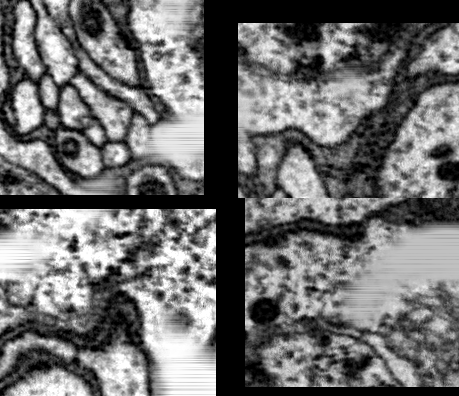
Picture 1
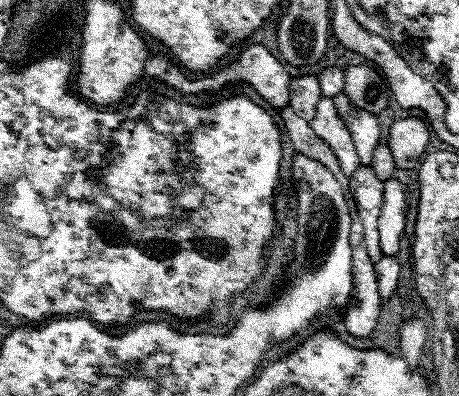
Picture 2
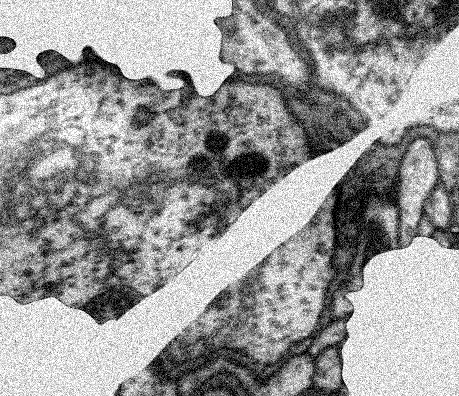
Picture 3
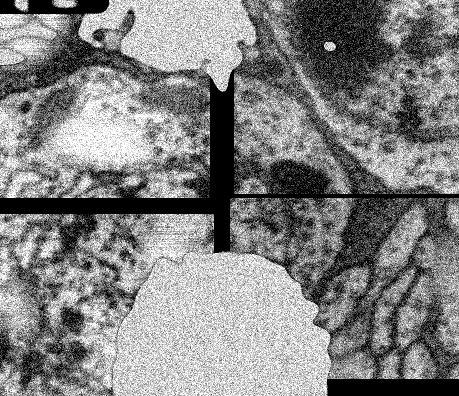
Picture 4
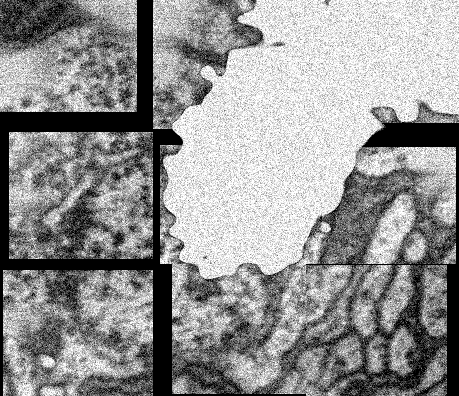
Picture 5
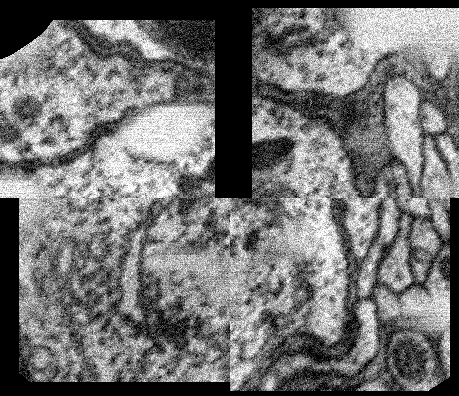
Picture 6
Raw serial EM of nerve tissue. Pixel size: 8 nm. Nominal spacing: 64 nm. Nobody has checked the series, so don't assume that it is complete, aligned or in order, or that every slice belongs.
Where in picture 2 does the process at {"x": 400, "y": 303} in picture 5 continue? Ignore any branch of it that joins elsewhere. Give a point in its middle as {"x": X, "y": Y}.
{"x": 390, "y": 222}

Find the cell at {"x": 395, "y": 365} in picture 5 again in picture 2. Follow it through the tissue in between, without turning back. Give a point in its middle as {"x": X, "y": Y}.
{"x": 406, "y": 138}

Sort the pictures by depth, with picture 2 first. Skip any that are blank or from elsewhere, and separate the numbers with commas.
2, 3, 1, 6, 5, 4

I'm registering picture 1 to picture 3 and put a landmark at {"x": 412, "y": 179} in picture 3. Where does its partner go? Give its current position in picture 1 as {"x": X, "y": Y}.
{"x": 305, "y": 172}

